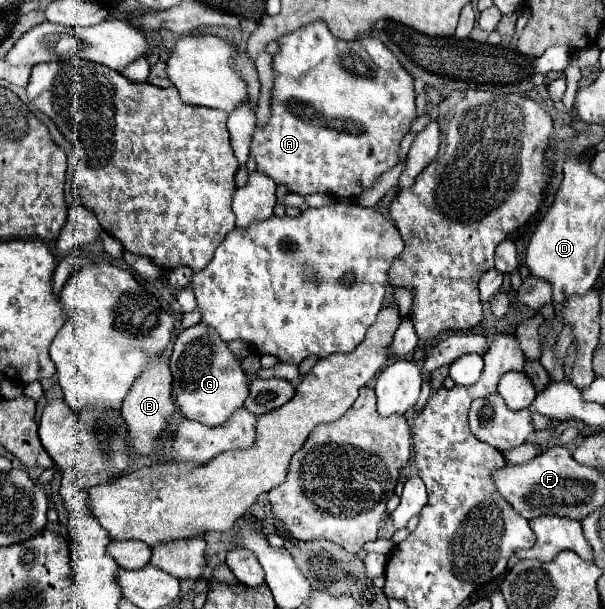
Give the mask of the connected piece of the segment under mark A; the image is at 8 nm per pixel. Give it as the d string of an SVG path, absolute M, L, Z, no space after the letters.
M312 22L300 30L294 30L278 40L280 50L272 58L273 88L272 88L272 112L270 120L266 126L256 124L256 130L252 134L252 146L250 146L250 156L254 158L258 172L272 178L278 186L286 186L288 192L308 196L308 194L330 194L334 198L356 198L362 190L370 188L376 178L384 172L388 172L392 166L398 164L398 148L402 136L408 132L410 122L416 118L416 104L414 104L414 78L400 66L398 58L376 38L364 38L364 40L338 40L332 36L328 26L324 22Z

